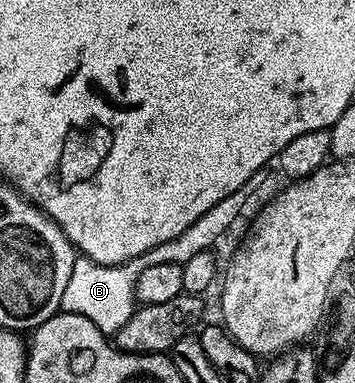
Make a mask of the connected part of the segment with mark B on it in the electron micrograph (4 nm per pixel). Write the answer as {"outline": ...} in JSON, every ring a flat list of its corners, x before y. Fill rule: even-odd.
{"outline":[[263,173,250,176,250,180,246,180,246,184,238,188,238,192,230,192,230,196,226,196,226,200,218,200,218,204,214,204,210,212,202,212,202,216,198,216,198,220,194,220,194,224,190,224,186,232,174,236,174,240,166,240,164,244,135,257,134,260,128,260,121,265,102,265,83,256,77,257,69,283,66,284,62,294,61,309,68,314,84,316,104,334,115,335,118,328,126,324,126,320,135,310,135,285,140,273,154,264,170,262,183,264,186,260,190,260,190,256,198,256,198,252,212,250,218,236,233,223,242,207,249,205,251,198,248,197,263,184,264,177]]}

